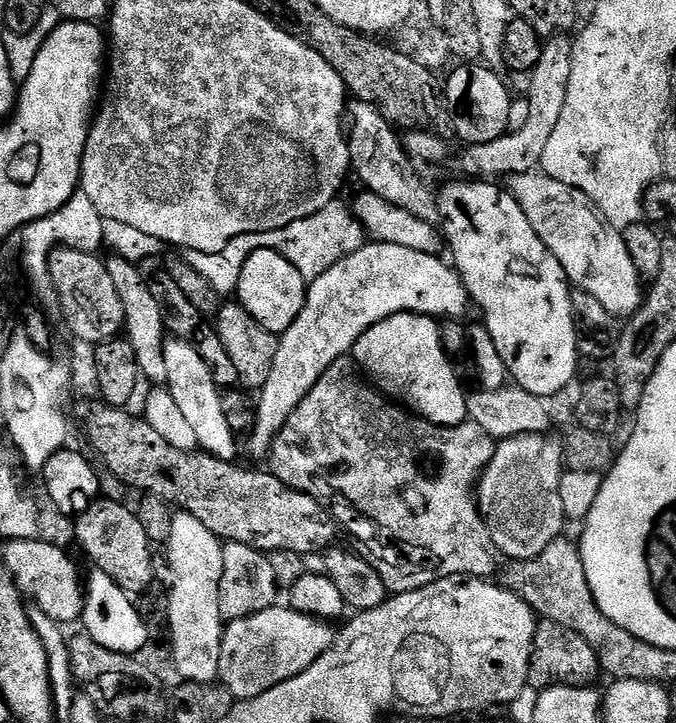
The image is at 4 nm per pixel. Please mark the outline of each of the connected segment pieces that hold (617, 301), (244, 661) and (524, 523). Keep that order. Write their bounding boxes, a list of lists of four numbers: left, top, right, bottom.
[[506,170,646,318],[224,606,338,701],[478,432,566,562]]

